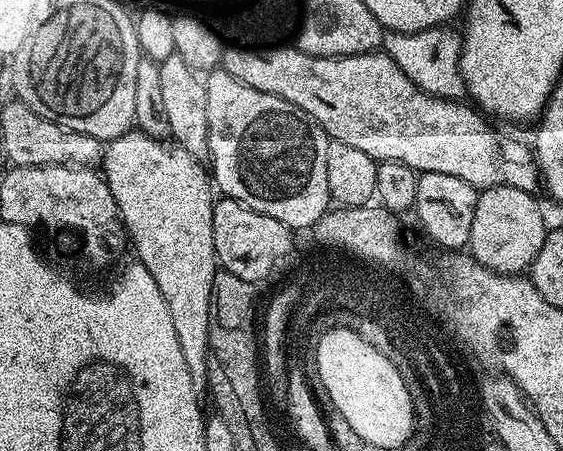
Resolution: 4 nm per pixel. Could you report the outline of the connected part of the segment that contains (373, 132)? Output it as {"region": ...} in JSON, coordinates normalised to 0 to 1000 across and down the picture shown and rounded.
{"region":[[[467,104],[462,118],[430,118],[425,109],[398,106],[394,160],[419,171],[449,202],[492,211],[520,228],[520,237],[556,262],[588,313],[620,317],[620,326],[648,335],[648,344],[661,348],[668,361],[703,357],[719,361],[719,370],[735,375],[742,386],[812,388],[812,397],[826,397],[826,406],[838,410],[845,424],[902,410],[945,432],[956,430],[956,419],[959,426],[961,386],[950,361],[950,333],[938,315],[934,322],[877,286],[870,277],[874,271],[849,239],[835,231],[821,233],[821,222],[771,215],[748,202],[748,193],[741,193],[741,184],[734,184],[734,175],[726,175],[726,166],[719,166],[719,157],[712,157],[712,149],[705,149],[686,115],[643,118],[625,126],[552,126],[528,104],[488,106],[496,104]]]}

